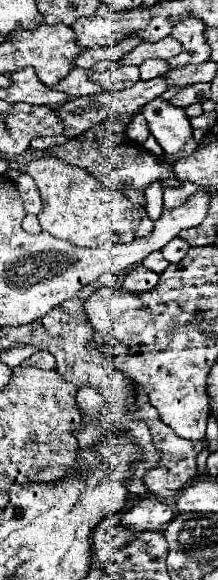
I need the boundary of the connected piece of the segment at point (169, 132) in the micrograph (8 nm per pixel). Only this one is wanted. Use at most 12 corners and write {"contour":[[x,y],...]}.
{"contour":[[152,99],[140,113],[168,155],[198,147],[184,107]]}

